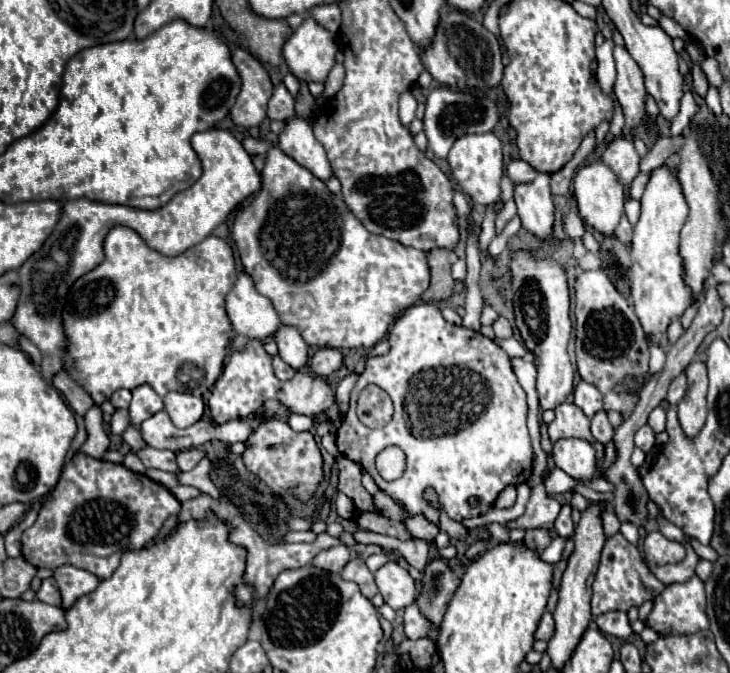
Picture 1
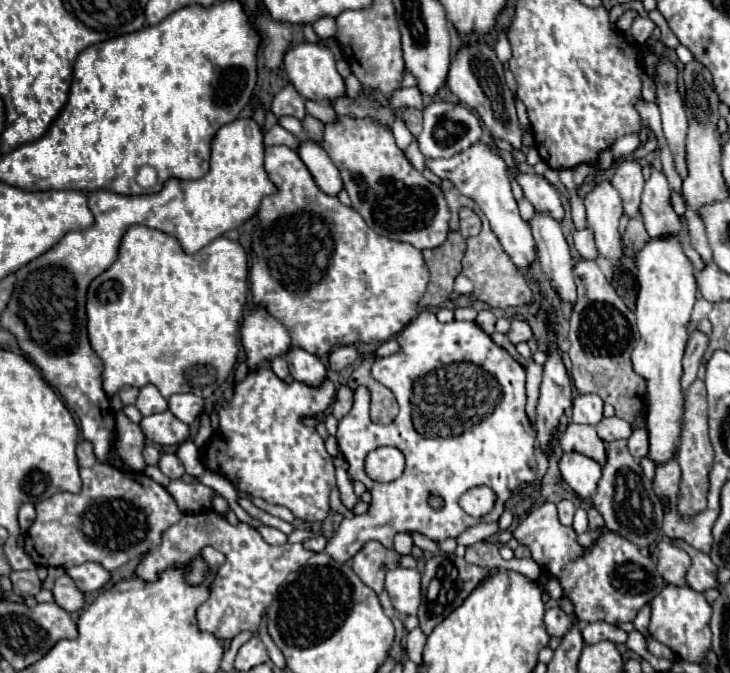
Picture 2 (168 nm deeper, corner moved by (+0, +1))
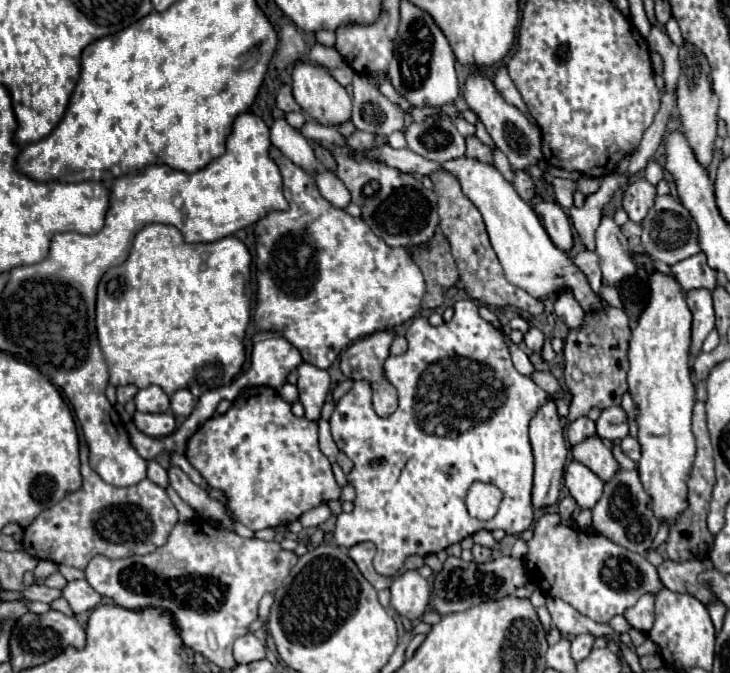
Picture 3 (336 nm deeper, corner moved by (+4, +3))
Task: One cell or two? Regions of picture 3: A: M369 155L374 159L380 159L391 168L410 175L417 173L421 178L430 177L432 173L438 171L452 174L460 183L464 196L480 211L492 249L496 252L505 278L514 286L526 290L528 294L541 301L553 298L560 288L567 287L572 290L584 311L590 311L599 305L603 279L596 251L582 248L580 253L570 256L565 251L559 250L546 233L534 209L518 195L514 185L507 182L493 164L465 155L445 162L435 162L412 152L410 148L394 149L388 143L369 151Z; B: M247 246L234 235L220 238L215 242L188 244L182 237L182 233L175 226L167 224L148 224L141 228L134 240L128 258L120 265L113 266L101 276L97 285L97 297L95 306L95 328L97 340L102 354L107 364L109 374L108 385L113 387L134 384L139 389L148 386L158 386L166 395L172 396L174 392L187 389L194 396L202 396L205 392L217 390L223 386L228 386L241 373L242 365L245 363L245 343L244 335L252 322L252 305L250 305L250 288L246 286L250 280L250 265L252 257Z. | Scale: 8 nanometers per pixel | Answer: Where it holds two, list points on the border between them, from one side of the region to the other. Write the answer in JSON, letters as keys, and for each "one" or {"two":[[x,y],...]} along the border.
{"A":{"two":[[571,256],[573,265],[583,275],[588,286],[598,295]]},"B":"one"}

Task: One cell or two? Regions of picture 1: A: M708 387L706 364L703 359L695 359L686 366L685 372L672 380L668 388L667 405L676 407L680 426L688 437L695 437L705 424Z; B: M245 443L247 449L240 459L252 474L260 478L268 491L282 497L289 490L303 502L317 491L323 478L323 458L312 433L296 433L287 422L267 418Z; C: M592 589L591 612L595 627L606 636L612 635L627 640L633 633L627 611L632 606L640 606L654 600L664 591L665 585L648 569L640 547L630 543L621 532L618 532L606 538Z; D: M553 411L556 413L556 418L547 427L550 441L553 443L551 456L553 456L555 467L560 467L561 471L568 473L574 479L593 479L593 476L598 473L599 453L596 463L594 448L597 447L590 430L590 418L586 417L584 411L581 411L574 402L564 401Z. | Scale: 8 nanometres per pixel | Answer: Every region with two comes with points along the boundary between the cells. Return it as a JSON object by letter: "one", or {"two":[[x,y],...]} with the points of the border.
{"A":{"two":[[685,372],[686,390],[675,406]]},"B":"one","C":{"two":[[626,611],[617,609],[607,610],[602,614],[598,614],[594,619]]},"D":{"two":[[553,443],[562,437],[578,437],[584,438],[595,445]]}}

